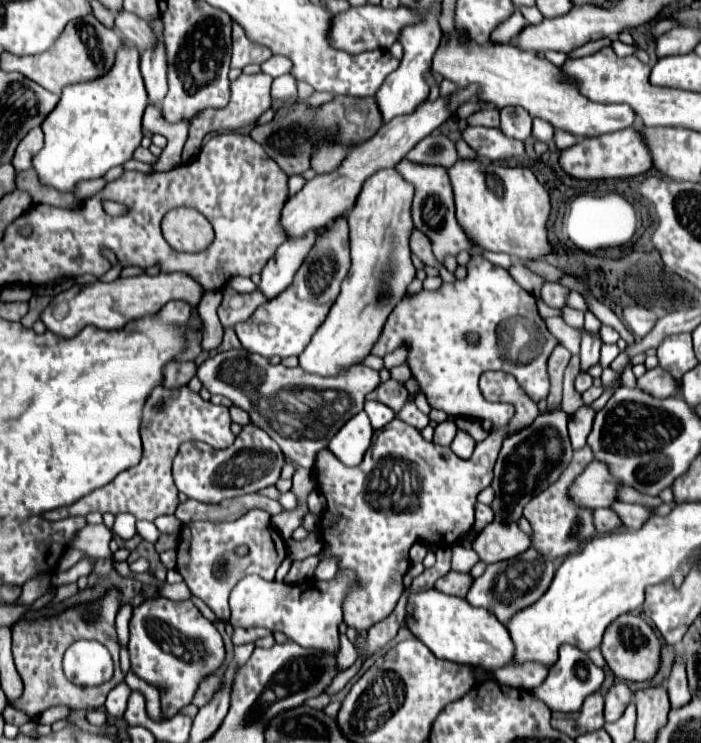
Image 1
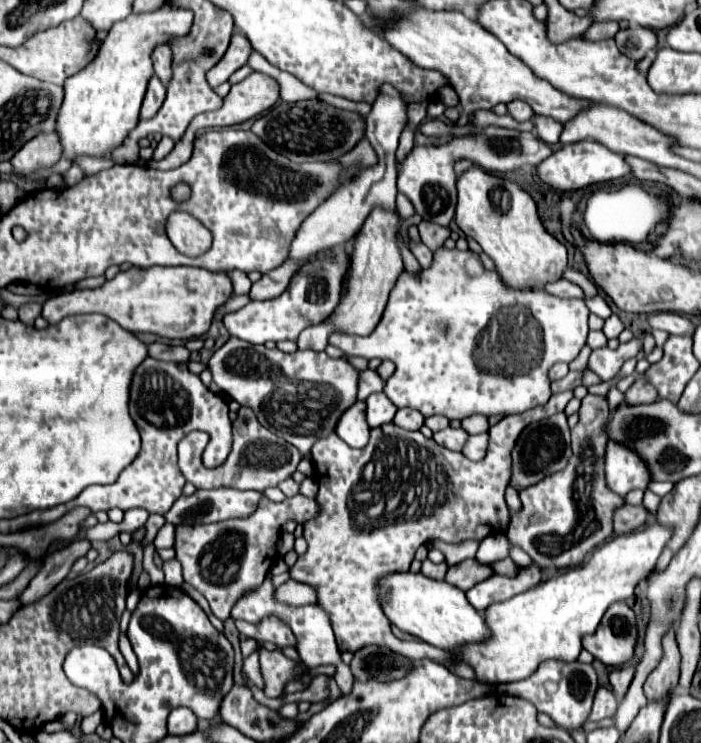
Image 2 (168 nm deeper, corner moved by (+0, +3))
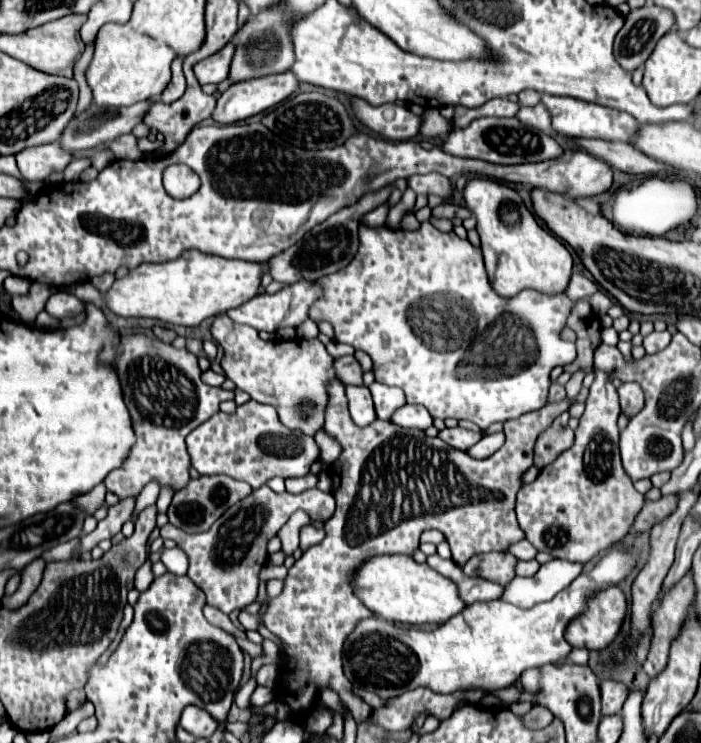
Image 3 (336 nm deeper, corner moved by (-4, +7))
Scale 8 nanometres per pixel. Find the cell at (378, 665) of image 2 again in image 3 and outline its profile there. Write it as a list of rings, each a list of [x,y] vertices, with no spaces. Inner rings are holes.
[[[621,542],[613,544],[589,572],[581,572],[581,576],[549,602],[537,604],[529,610],[505,600],[475,602],[429,632],[397,628],[393,622],[371,616],[359,622],[343,646],[345,676],[353,686],[375,692],[381,698],[399,696],[417,686],[431,688],[439,694],[469,688],[489,688],[493,692],[507,688],[517,682],[523,670],[555,664],[559,658],[567,658],[571,652],[571,646],[565,640],[569,622],[585,614],[591,598],[603,588],[623,582],[637,562],[637,550]]]

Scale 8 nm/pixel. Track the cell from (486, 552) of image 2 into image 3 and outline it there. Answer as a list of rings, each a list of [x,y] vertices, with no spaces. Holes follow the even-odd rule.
[[[519,540],[519,542],[511,544],[507,548],[507,552],[513,554],[513,556],[517,556],[517,560],[533,560],[535,554],[537,554],[537,550],[531,546],[529,540]]]

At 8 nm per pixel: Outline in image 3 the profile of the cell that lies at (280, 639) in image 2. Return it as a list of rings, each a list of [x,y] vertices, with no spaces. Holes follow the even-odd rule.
[[[331,382],[329,396],[331,400],[327,404],[323,428],[343,448],[337,462],[331,464],[333,496],[337,500],[335,514],[325,522],[323,542],[319,542],[319,546],[311,546],[309,550],[305,550],[303,556],[289,568],[283,592],[275,600],[269,600],[265,614],[259,616],[241,610],[238,620],[245,630],[265,626],[285,642],[285,654],[291,658],[291,662],[289,662],[289,672],[283,674],[281,678],[279,698],[285,700],[285,692],[289,692],[291,702],[295,702],[289,704],[293,716],[309,712],[309,708],[319,696],[319,690],[329,686],[349,706],[353,718],[361,722],[369,716],[371,708],[363,700],[353,696],[351,682],[343,674],[341,650],[345,638],[357,628],[357,622],[371,618],[373,612],[369,612],[369,608],[353,594],[351,588],[353,572],[363,562],[367,562],[369,556],[383,556],[383,554],[413,556],[413,552],[419,548],[419,536],[429,528],[441,530],[445,534],[453,550],[451,552],[453,560],[459,566],[463,566],[475,554],[493,550],[503,552],[511,542],[521,540],[525,534],[515,518],[515,494],[521,488],[521,474],[533,464],[533,444],[537,436],[553,422],[553,418],[557,418],[569,408],[569,398],[547,404],[541,410],[529,412],[517,420],[505,422],[505,436],[507,436],[505,444],[491,458],[475,460],[467,452],[451,448],[449,444],[441,442],[441,438],[429,438],[423,430],[417,428],[401,428],[393,422],[383,422],[383,420],[375,420],[371,426],[357,428],[347,410],[345,386],[341,382]]]

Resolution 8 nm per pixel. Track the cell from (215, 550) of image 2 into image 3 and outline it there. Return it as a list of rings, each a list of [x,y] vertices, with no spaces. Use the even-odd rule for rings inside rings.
[[[261,486],[245,500],[231,506],[209,530],[185,534],[181,528],[165,524],[161,528],[161,536],[175,540],[177,546],[185,550],[189,558],[187,576],[205,592],[207,604],[231,614],[233,610],[243,610],[257,600],[259,572],[267,564],[267,542],[297,510],[305,510],[317,522],[325,522],[335,512],[335,498],[333,494],[321,492],[319,488],[311,488],[301,494],[275,494],[269,486]]]

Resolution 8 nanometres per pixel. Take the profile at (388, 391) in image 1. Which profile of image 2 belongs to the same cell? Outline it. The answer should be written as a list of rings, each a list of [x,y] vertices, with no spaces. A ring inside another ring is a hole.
[[[361,370],[359,372],[359,384],[357,384],[357,398],[365,400],[373,392],[383,390],[383,380],[375,370]]]

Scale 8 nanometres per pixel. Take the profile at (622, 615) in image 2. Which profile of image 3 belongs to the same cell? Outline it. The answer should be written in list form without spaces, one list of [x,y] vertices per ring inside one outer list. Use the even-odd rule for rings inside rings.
[[[617,586],[601,590],[601,594],[591,600],[589,610],[567,626],[565,638],[573,648],[603,650],[611,646],[621,632],[625,614],[625,594]]]

